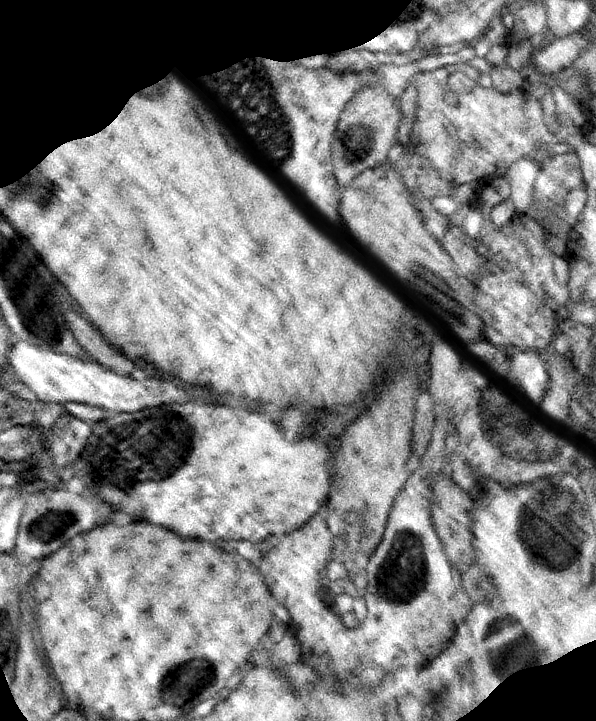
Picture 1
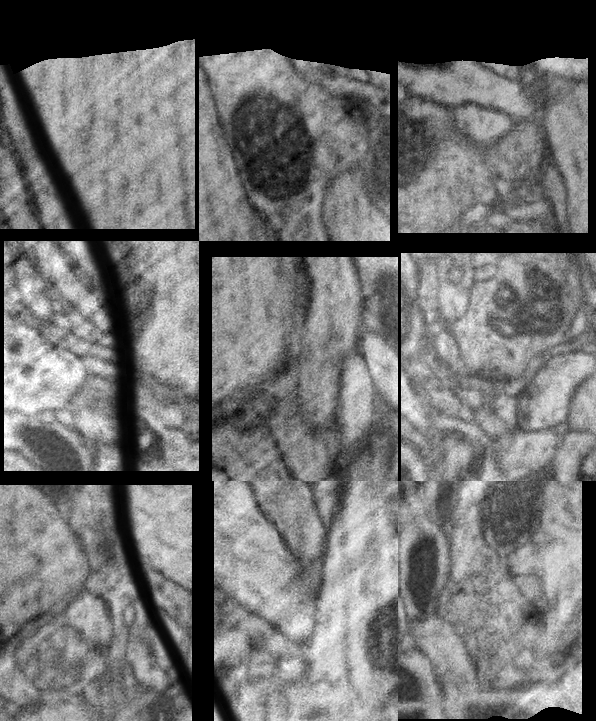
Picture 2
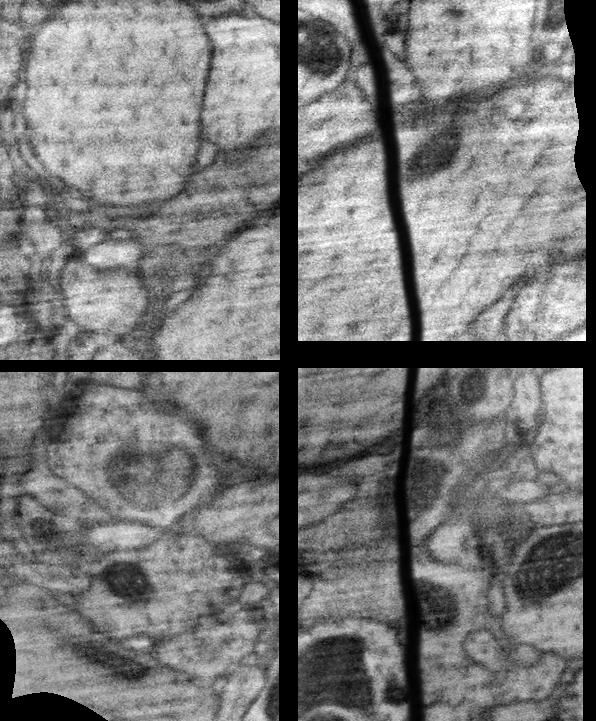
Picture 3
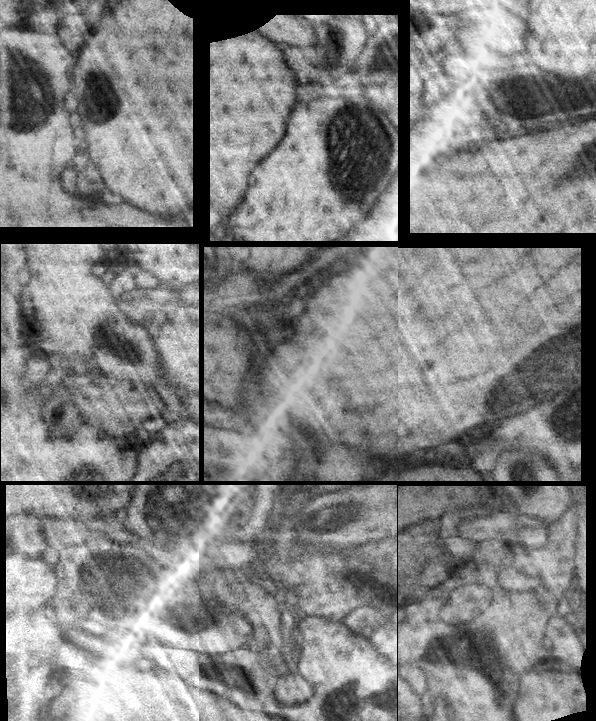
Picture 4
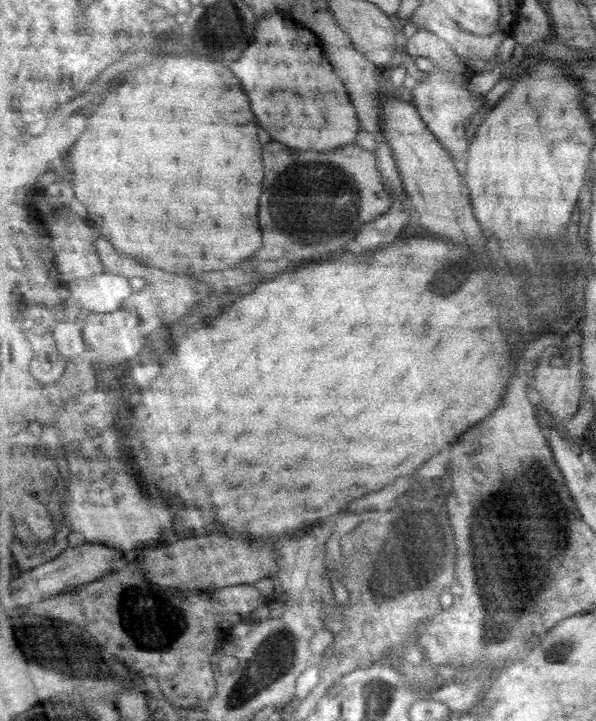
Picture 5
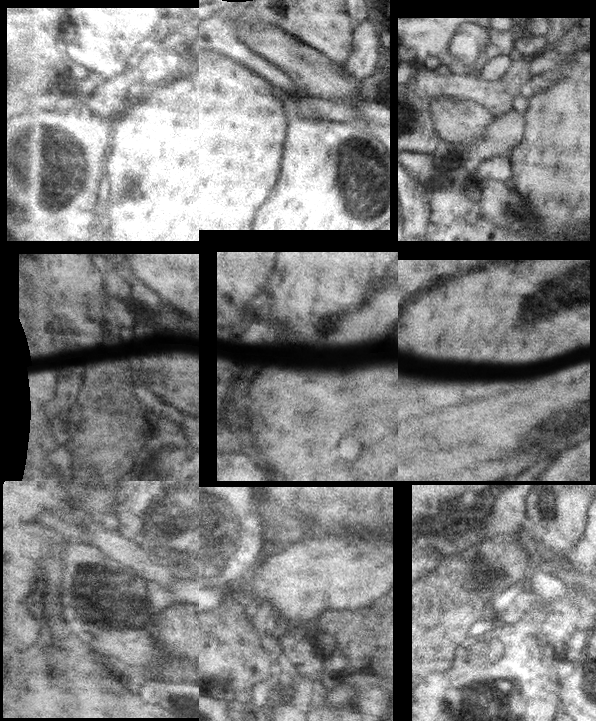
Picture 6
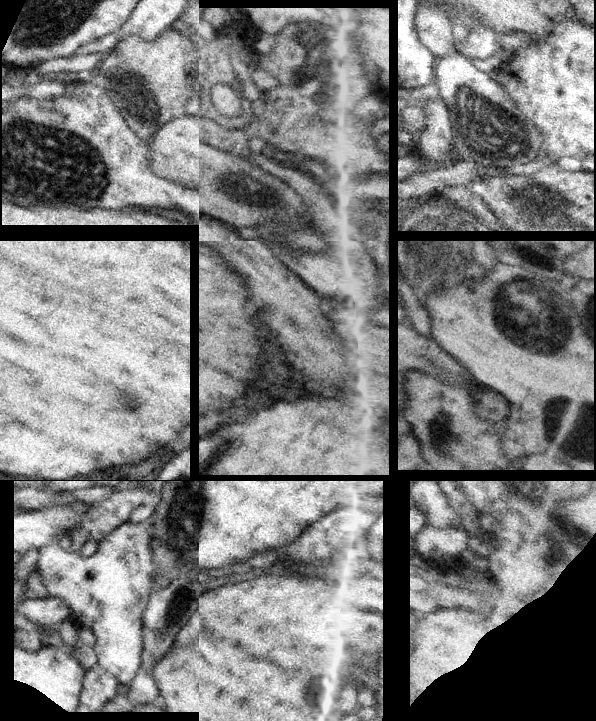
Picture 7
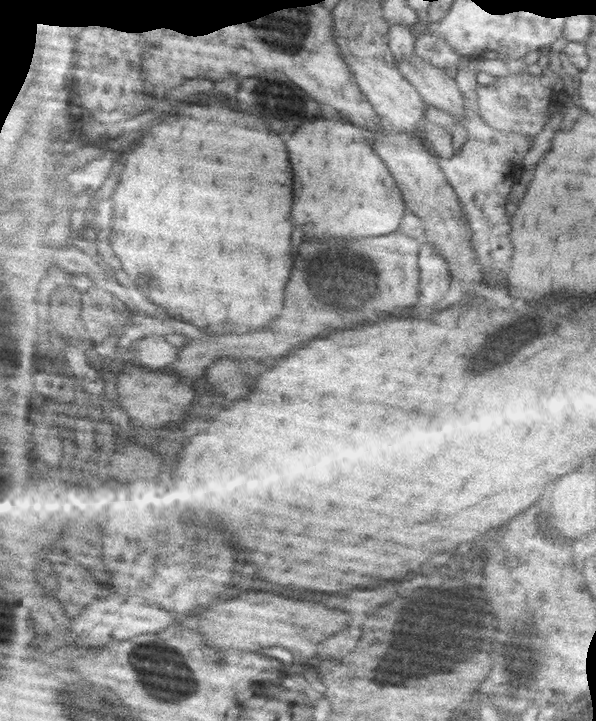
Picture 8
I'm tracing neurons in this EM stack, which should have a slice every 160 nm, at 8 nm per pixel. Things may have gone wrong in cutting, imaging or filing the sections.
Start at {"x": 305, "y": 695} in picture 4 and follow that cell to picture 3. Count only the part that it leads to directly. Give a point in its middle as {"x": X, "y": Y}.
{"x": 245, "y": 685}

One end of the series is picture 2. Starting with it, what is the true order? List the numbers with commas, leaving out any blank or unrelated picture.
2, 7, 1, 4, 6, 3, 8, 5

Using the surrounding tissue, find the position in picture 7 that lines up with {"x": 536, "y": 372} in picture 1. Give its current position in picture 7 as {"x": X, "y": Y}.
{"x": 427, "y": 169}

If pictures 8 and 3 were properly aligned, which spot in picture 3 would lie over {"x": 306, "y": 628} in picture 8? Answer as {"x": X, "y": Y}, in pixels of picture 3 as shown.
{"x": 270, "y": 523}

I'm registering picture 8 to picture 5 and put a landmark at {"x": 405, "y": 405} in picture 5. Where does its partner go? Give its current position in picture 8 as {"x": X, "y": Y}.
{"x": 434, "y": 486}

